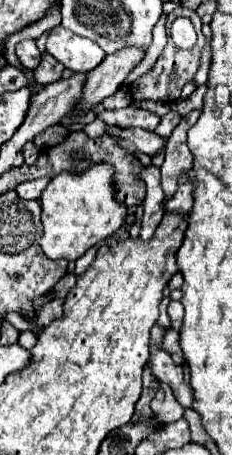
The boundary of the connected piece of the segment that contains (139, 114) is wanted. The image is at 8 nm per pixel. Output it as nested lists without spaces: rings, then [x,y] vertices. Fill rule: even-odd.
[[[122,108],[122,110],[104,110],[98,114],[100,120],[106,120],[110,126],[118,126],[122,130],[126,128],[144,128],[144,130],[154,130],[160,124],[160,118],[148,110],[140,108]]]

